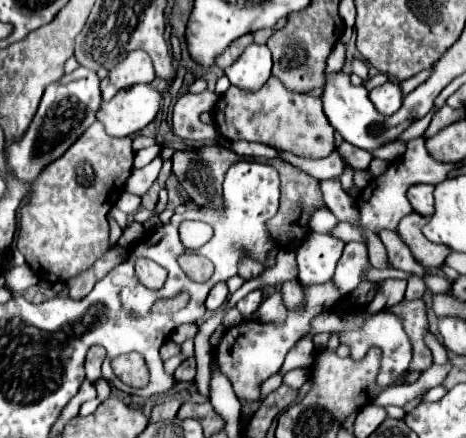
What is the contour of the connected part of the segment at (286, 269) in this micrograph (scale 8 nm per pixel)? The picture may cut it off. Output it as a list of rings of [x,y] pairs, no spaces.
[[[281,248],[275,256],[275,266],[267,268],[267,272],[261,272],[261,276],[257,276],[255,280],[245,282],[237,292],[233,292],[233,304],[237,304],[243,296],[247,296],[249,292],[263,288],[267,284],[279,284],[279,282],[287,282],[297,278],[297,260],[295,260],[295,250],[287,250]]]

